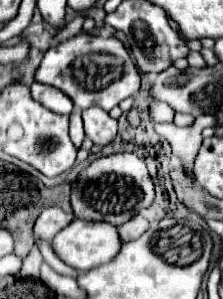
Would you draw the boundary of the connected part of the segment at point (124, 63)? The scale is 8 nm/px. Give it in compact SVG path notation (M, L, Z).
M81 32L65 42L53 44L45 52L35 80L45 82L49 86L57 86L75 102L79 110L97 104L109 112L113 106L137 94L141 88L139 68L135 66L123 42L115 36L95 36L87 32Z

